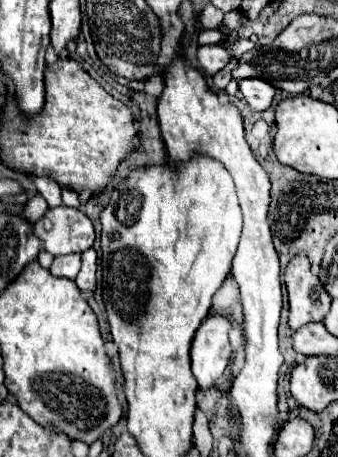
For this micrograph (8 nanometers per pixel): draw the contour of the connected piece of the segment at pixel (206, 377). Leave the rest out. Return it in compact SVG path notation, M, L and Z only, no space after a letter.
M221 313L209 315L195 331L191 343L191 367L201 389L209 389L223 375L229 357L231 319Z

